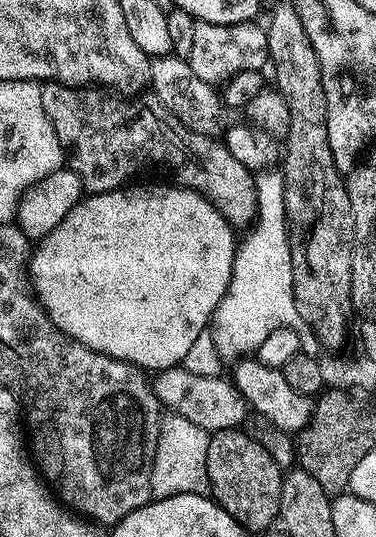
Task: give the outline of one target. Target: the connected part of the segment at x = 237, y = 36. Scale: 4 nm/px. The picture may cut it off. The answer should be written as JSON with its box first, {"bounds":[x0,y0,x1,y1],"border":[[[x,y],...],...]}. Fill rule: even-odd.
{"bounds":[186,21,269,87],"border":[[[197,21],[194,44],[190,46],[190,55],[186,59],[194,75],[216,87],[247,69],[263,70],[269,64],[268,35],[263,24],[256,24],[243,21],[237,25],[219,25]]]}

